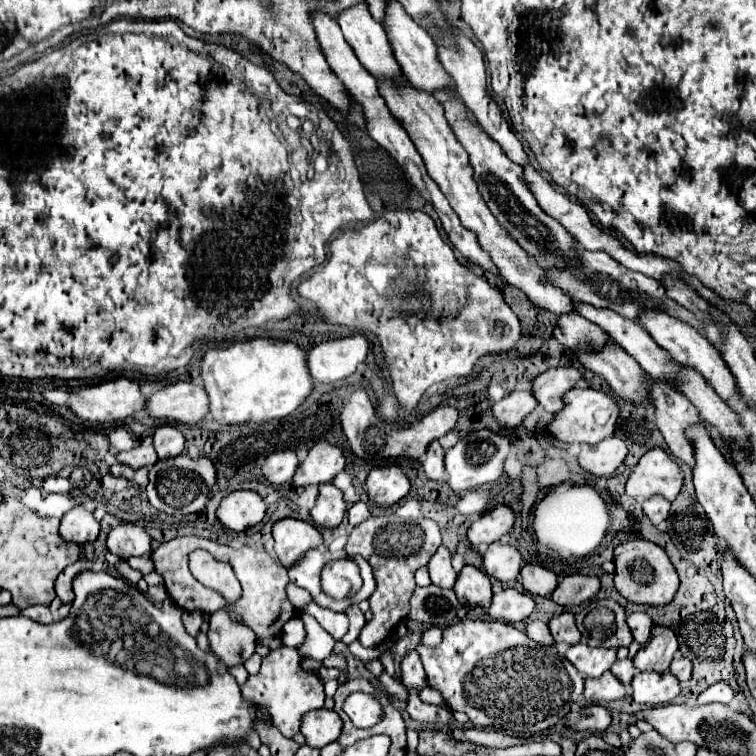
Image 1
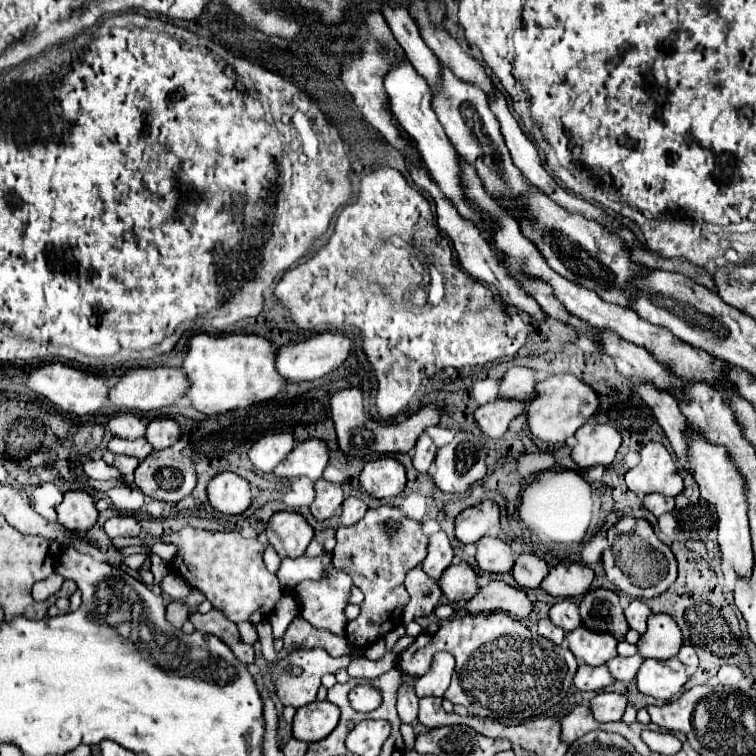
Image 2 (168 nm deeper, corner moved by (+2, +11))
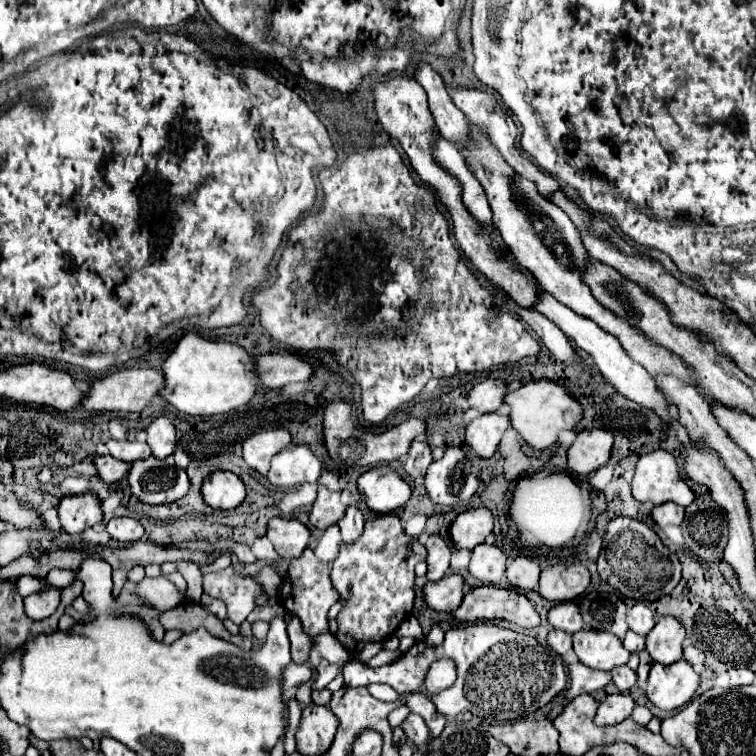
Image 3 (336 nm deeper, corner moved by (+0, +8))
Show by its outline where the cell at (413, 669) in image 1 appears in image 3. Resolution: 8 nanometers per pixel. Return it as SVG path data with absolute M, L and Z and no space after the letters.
M410 713L410 715L406 717L406 721L404 721L400 727L402 727L404 733L408 735L408 739L410 739L416 747L420 747L420 749L426 753L426 741L428 741L430 731L428 731L424 719L422 719L420 715L416 715L416 713Z

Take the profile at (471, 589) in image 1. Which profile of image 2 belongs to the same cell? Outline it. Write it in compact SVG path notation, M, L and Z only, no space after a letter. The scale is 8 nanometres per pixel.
M458 562L446 568L438 586L450 602L470 600L478 592L478 574L466 562Z

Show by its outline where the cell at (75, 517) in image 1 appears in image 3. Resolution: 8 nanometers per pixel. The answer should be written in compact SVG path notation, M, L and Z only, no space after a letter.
M94 493L84 495L66 495L58 505L60 527L66 533L82 533L88 527L94 527L102 521L100 499Z

